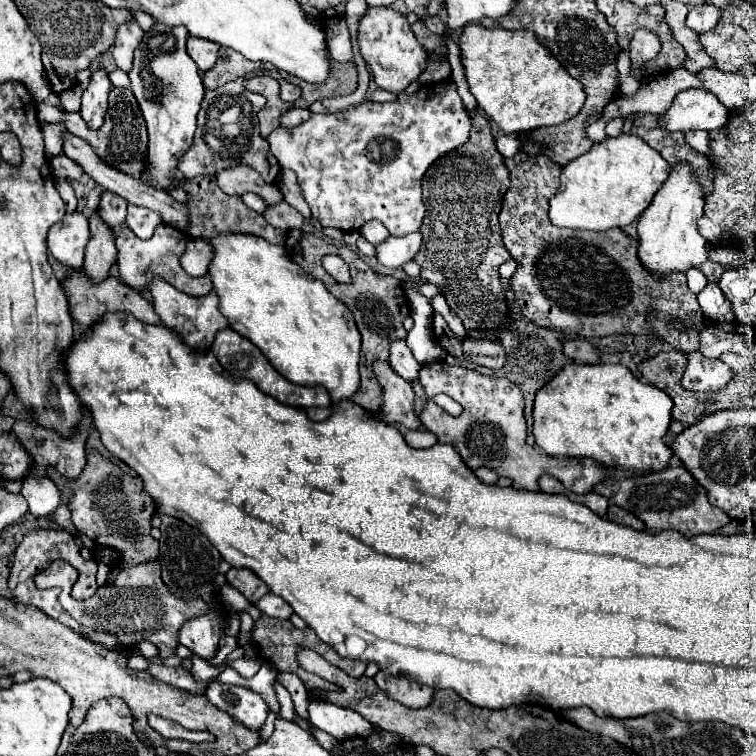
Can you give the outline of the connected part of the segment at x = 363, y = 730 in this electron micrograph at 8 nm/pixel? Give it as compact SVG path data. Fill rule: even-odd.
M310 701L310 721L330 733L336 741L352 739L352 737L370 737L374 727L356 711L324 703L324 701Z

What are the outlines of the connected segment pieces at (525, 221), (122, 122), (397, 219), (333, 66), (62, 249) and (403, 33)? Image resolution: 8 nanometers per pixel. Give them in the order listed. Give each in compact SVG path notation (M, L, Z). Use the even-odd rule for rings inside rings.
M516 153L512 159L504 159L510 173L510 189L504 195L500 211L500 229L504 247L510 251L512 259L518 261L518 269L512 275L512 289L518 305L526 319L536 325L562 331L566 335L578 337L606 337L616 333L650 333L668 341L674 349L690 353L698 349L696 327L704 323L704 313L686 285L684 273L674 273L664 281L656 281L638 261L638 241L632 239L622 229L610 229L604 233L594 231L572 231L558 229L548 219L548 199L558 193L562 167L548 157L530 157L526 153Z
M110 89L108 95L108 113L104 119L104 125L98 131L90 131L86 127L86 123L80 119L80 113L67 113L58 108L49 105L46 101L41 101L36 104L37 117L40 123L50 123L50 121L64 121L68 131L74 133L76 137L82 137L84 141L88 141L96 153L112 167L120 169L122 173L128 173L132 177L140 177L142 169L144 169L144 161L146 161L146 123L142 119L140 107L134 99L134 95L128 89Z
M454 81L422 85L418 93L402 93L392 103L370 103L348 107L342 113L312 113L312 117L294 129L276 129L268 143L272 143L272 155L280 167L292 169L298 175L298 183L304 191L306 203L312 215L322 227L334 227L340 231L358 231L366 221L382 221L392 235L406 235L418 231L424 219L422 187L420 181L428 167L454 147L468 141L472 119L458 95Z
M330 57L330 77L322 85L310 85L306 81L298 83L302 87L300 101L292 103L294 107L310 107L316 99L322 97L336 97L336 95L350 95L358 87L358 73L354 63L340 63Z
M74 211L66 213L62 221L58 221L58 225L48 231L48 249L66 267L80 269L84 263L84 249L88 239L88 219L82 213Z
M372 7L360 21L358 29L358 43L360 53L370 67L370 73L374 75L374 83L380 89L388 89L390 93L404 91L412 81L418 79L418 75L424 71L428 63L428 53L422 45L418 45L418 39L414 37L406 17L390 7Z

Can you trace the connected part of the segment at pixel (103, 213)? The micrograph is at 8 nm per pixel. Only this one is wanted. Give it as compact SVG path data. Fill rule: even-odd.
M108 191L100 199L98 213L110 227L118 227L126 217L126 207L128 207L128 201L124 197L114 195L114 193Z

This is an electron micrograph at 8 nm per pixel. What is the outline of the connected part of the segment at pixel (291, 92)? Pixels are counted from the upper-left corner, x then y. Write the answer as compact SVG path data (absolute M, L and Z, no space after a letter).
M280 79L280 85L282 85L282 91L280 91L280 97L284 101L296 101L300 97L300 87L296 87L294 83L288 83L286 79Z

